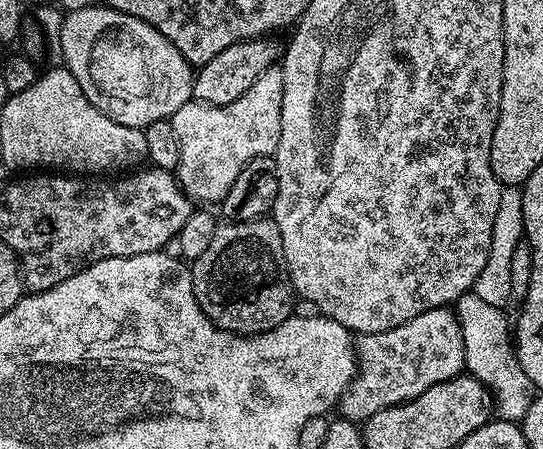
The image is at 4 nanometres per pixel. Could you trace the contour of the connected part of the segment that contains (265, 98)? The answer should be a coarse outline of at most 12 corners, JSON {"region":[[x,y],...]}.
{"region":[[283,66],[230,105],[172,115],[176,182],[219,205],[254,157],[275,156]]}

